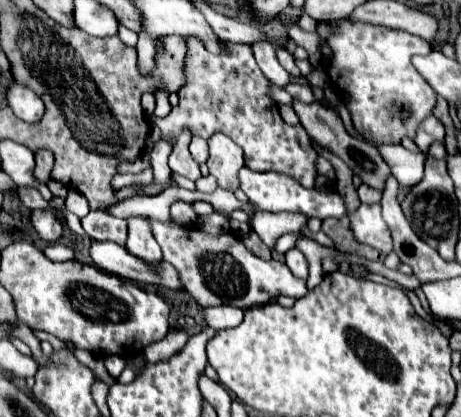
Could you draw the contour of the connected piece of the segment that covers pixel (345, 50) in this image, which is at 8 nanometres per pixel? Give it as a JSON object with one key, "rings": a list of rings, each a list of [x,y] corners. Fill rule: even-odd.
{"rings":[[[340,20],[336,26],[336,34],[328,38],[328,46],[332,48],[332,60],[328,64],[328,76],[332,84],[338,88],[340,94],[348,94],[348,110],[352,114],[352,122],[356,130],[366,138],[368,144],[400,144],[404,136],[414,138],[418,124],[432,114],[432,108],[436,104],[436,92],[428,86],[428,82],[418,74],[418,70],[412,66],[410,58],[413,55],[426,55],[432,46],[404,30],[384,28],[384,26],[364,26],[358,22],[352,26],[346,20]]]}

